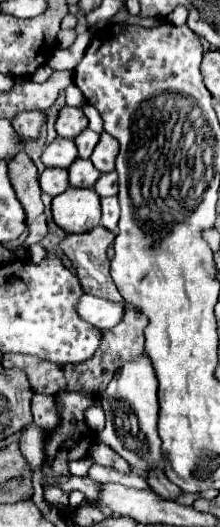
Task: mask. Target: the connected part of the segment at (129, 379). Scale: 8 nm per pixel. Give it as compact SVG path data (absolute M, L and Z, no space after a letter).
M146 353L126 361L108 383L100 401L106 413L106 427L98 435L102 443L112 447L120 457L124 457L136 473L146 477L148 469L154 469L162 463L160 453L160 437L156 433L156 417L158 417L158 381L152 369L152 361Z

